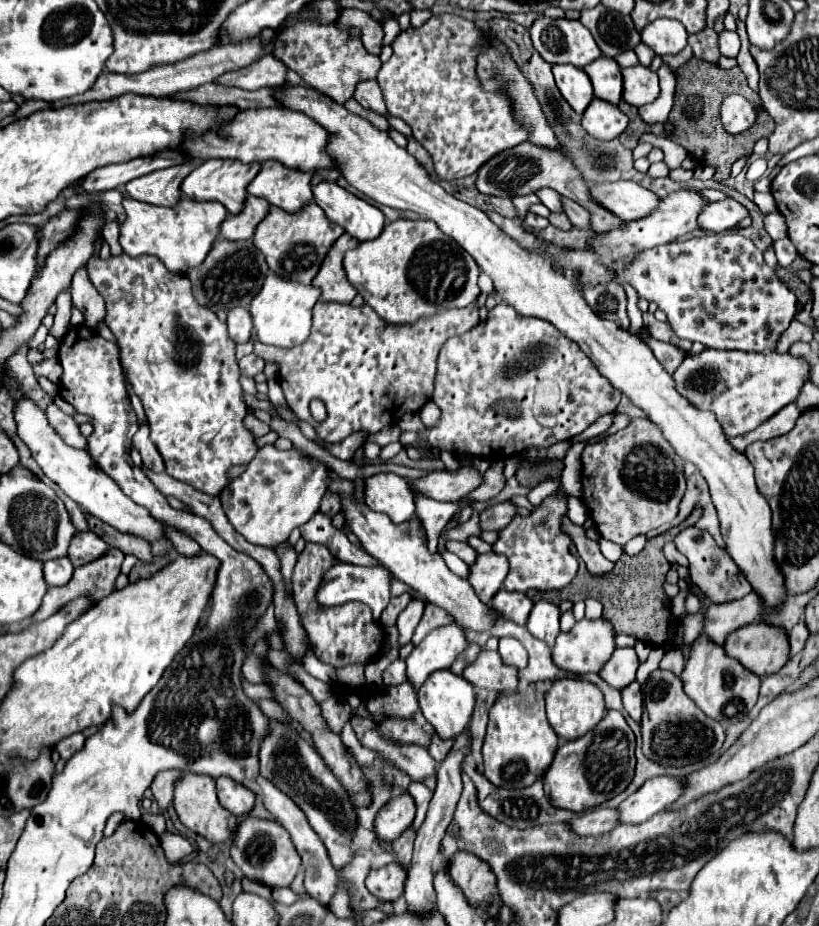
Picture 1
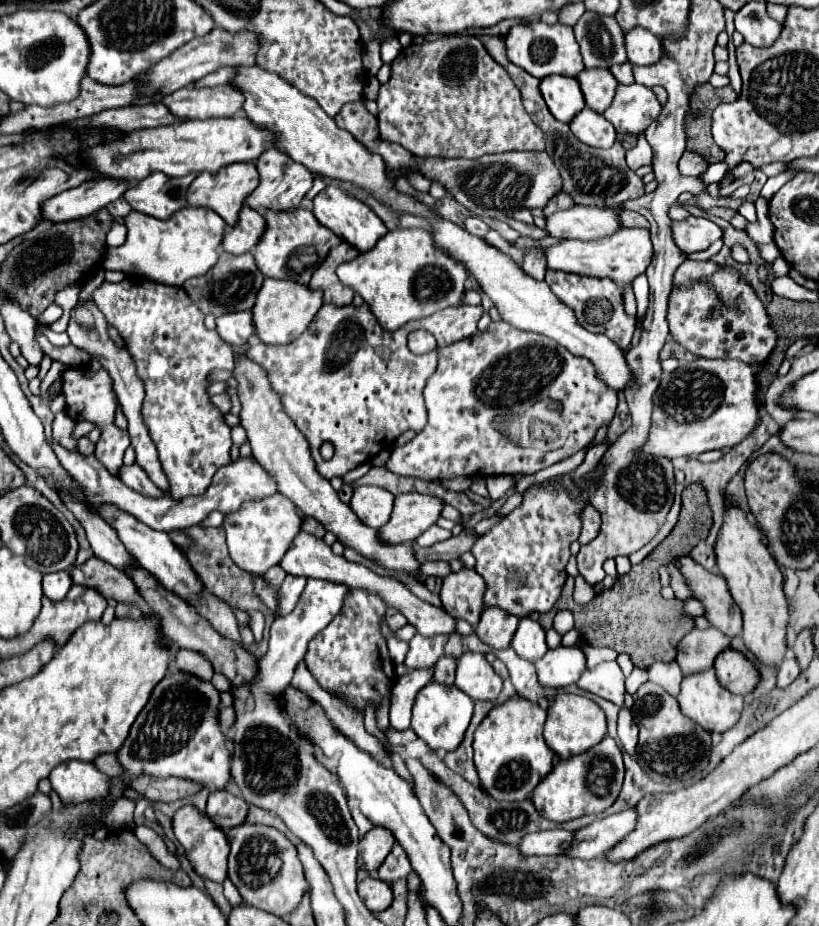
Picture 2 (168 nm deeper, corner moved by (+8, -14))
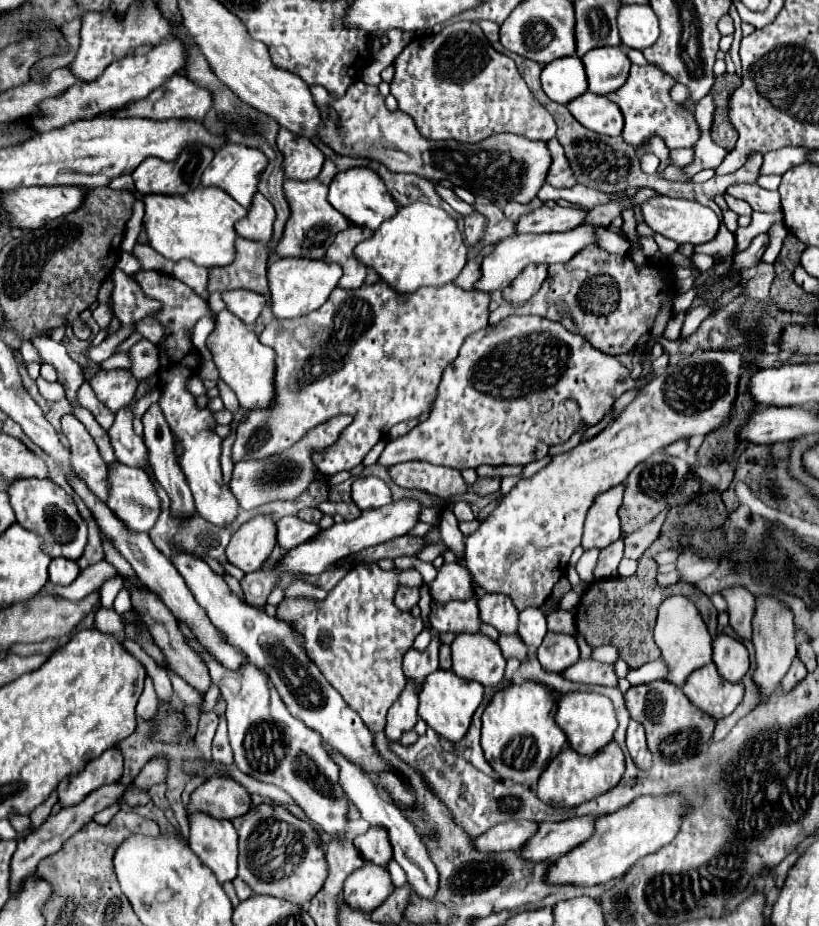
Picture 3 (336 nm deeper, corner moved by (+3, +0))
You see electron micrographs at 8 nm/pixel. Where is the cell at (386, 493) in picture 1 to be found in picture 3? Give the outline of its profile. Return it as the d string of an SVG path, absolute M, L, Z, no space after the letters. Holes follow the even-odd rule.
M359 477L351 485L351 499L359 509L377 509L391 503L391 491L379 477Z

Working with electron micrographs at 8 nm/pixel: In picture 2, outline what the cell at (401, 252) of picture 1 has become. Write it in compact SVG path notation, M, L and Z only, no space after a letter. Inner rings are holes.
M424 229L388 231L372 251L342 263L336 269L336 275L364 299L380 327L386 331L396 331L408 321L430 317L448 307L460 307L466 293L464 281L468 277L466 267L438 251L432 245L430 233Z

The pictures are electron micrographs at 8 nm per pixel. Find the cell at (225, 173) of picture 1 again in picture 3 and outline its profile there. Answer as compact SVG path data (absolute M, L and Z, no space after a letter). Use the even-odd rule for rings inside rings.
M227 143L227 145L221 145L221 149L215 151L215 157L213 157L211 165L205 169L205 173L201 177L201 185L221 187L235 201L239 201L239 205L249 207L253 195L257 193L257 183L259 183L259 177L261 177L265 167L267 167L267 157L265 157L263 151L247 147L247 145Z

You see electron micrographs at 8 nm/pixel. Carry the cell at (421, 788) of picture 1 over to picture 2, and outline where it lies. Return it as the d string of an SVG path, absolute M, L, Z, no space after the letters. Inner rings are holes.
M398 843L392 847L390 855L384 859L384 863L378 869L378 877L386 883L392 883L394 879L406 877L410 873L410 861L406 859L406 851L398 847Z

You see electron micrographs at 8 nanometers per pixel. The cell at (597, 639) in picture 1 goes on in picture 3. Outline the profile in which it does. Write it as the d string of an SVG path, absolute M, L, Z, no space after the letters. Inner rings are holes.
M547 633L537 649L537 659L545 671L561 673L579 659L575 637L563 633Z

